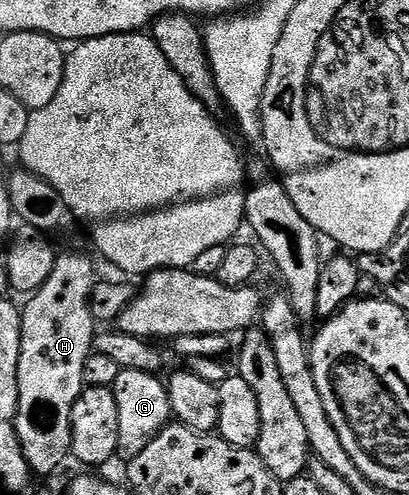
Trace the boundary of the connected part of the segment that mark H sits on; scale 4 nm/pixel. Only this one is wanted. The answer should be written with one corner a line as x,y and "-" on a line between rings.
62,252
55,267
51,267
47,283
21,309
17,438
23,459
27,459
38,478
51,476
65,460
70,460
73,452
71,415
79,395
87,388
83,363
87,363
93,352
95,336
89,300
98,281
97,269
87,254

